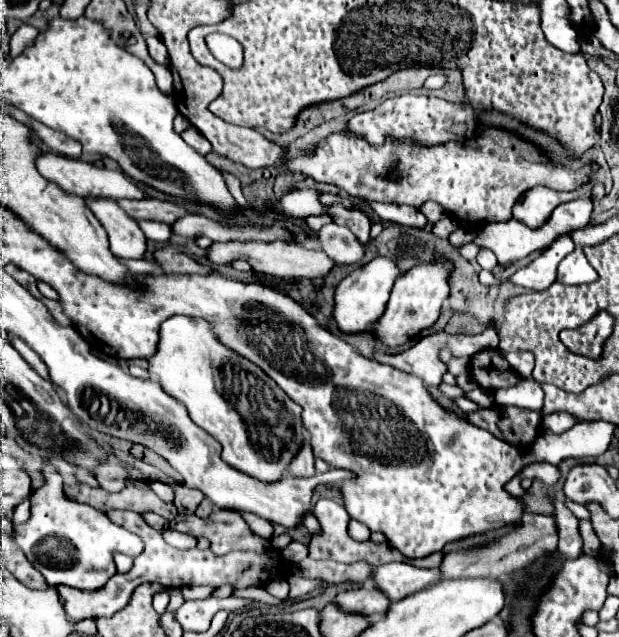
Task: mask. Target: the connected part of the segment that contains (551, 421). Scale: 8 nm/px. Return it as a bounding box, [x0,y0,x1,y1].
[542,411,582,433]

